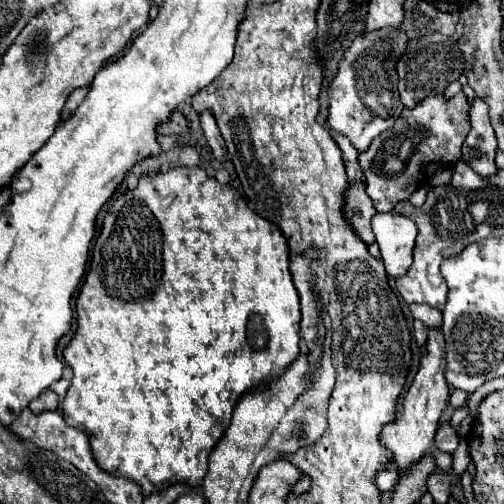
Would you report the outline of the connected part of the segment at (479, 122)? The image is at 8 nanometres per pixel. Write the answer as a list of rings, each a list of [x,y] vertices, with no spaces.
[[[476,98],[470,110],[470,132],[462,144],[462,160],[466,160],[466,164],[470,164],[470,168],[476,174],[482,176],[492,176],[498,172],[496,164],[494,164],[494,156],[496,156],[496,136],[494,136],[494,128],[490,124],[490,116],[488,116],[488,106]]]

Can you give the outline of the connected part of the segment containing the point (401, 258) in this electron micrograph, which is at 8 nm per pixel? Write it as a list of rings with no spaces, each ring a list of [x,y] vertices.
[[[382,212],[374,214],[372,230],[380,244],[380,256],[386,272],[394,278],[406,274],[412,264],[414,238],[418,234],[416,224],[398,212]]]

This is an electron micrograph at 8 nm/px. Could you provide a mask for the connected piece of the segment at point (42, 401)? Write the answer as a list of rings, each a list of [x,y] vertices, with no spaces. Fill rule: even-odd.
[[[44,390],[36,400],[30,402],[28,406],[32,412],[42,412],[42,410],[58,410],[58,396],[52,390]]]

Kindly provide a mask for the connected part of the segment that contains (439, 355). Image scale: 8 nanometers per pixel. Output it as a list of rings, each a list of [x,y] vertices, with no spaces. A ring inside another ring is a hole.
[[[434,326],[434,328],[428,328],[426,352],[420,360],[420,370],[414,376],[414,382],[404,396],[402,416],[396,418],[390,426],[384,426],[384,430],[382,430],[382,444],[394,454],[394,462],[398,464],[400,472],[410,468],[414,462],[418,462],[422,458],[422,454],[426,454],[434,448],[434,434],[438,428],[438,418],[446,408],[448,394],[450,394],[446,378],[444,378],[444,370],[446,370],[444,338],[440,332],[440,326]]]

